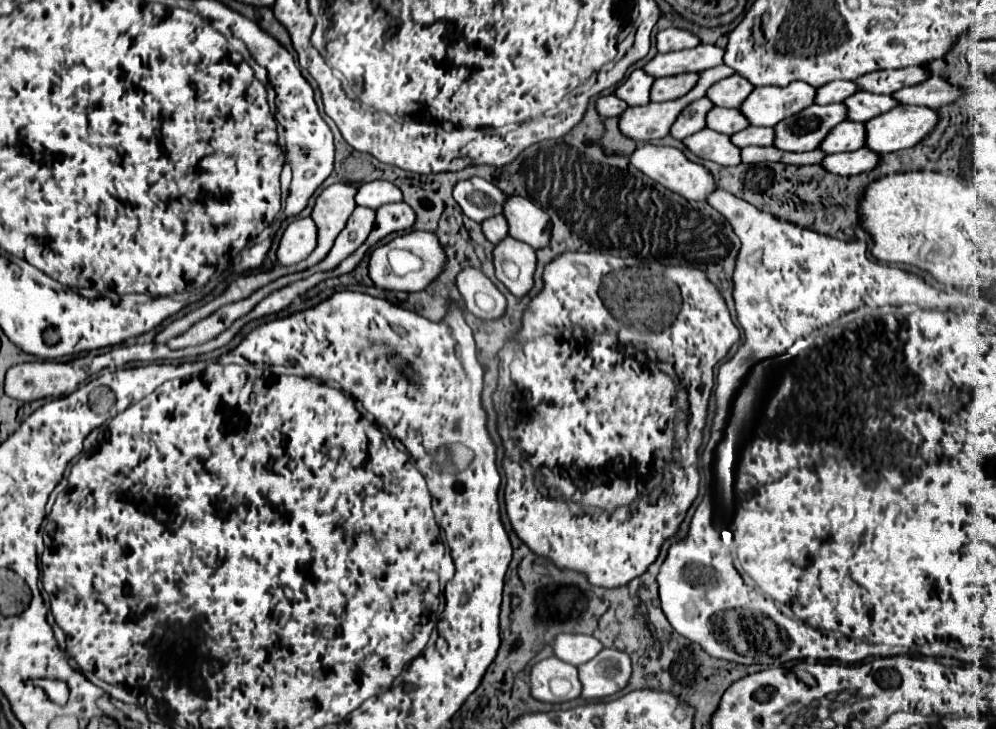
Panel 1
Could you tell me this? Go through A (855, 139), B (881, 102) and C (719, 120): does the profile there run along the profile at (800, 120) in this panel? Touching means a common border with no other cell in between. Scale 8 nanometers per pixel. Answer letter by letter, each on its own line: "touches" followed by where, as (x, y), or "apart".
A: touches (830, 131)
B: touches (846, 110)
C: apart

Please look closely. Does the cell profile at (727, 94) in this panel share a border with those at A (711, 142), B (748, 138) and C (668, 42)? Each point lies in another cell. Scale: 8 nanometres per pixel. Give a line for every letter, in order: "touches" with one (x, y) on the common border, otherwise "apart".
A: apart
B: apart
C: apart

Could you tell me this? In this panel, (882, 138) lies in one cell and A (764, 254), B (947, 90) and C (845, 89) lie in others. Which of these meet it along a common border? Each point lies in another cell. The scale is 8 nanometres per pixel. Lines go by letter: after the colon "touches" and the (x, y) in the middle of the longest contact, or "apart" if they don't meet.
A: apart
B: touches (917, 105)
C: apart

